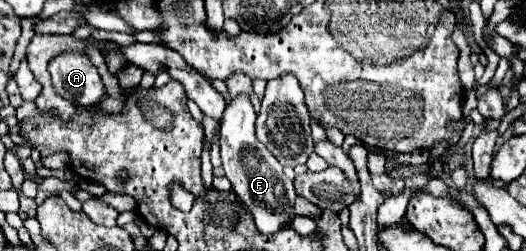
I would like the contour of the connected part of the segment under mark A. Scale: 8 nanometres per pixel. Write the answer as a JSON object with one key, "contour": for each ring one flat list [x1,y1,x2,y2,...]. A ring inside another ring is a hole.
{"contour":[[64,52,48,64,48,72,54,90,76,106,96,106,108,96,98,68,86,54]]}

